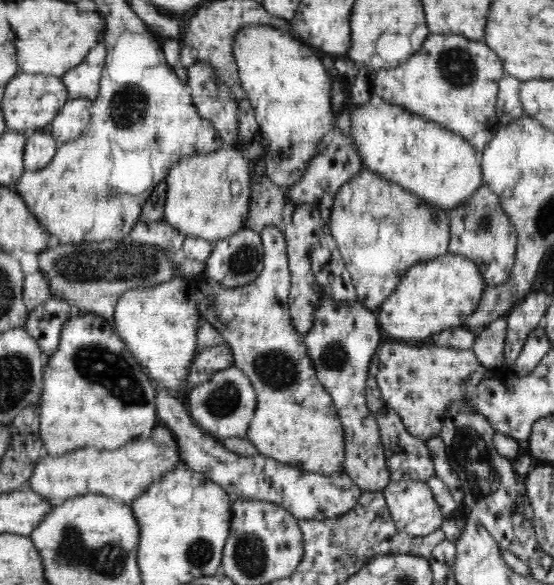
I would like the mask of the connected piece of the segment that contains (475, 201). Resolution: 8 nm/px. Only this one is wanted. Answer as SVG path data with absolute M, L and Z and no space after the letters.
M482 185L447 214L449 252L462 255L476 264L488 286L496 287L508 281L515 265L518 241L516 229L500 206L500 198L488 186Z

